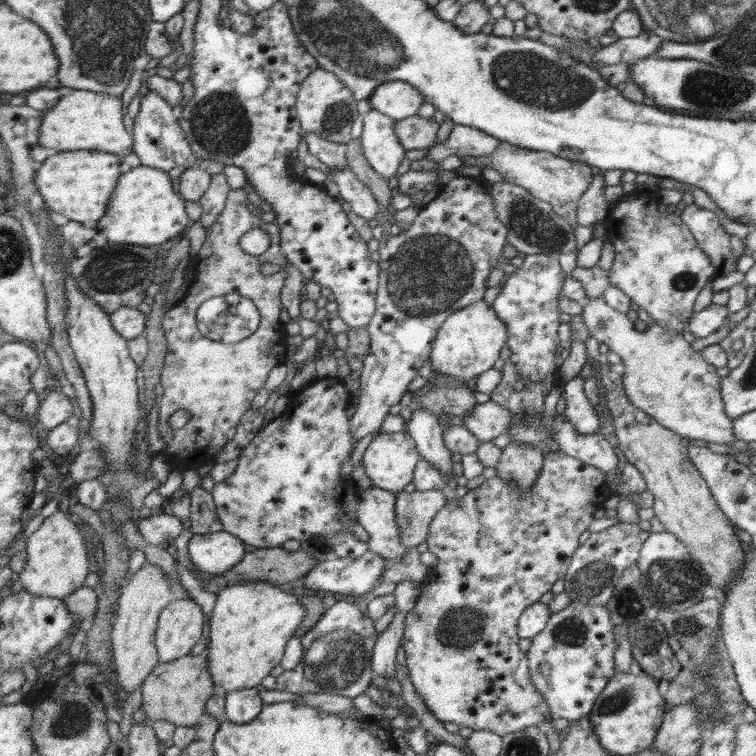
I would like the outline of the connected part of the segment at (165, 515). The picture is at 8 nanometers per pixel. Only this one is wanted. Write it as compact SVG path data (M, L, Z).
M170 511L154 512L151 518L136 523L138 531L148 544L165 547L168 538L177 538L185 530L182 522Z

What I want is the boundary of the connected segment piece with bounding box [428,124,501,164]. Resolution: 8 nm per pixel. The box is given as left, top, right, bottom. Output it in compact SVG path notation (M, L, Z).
M455 124L446 141L438 143L429 151L428 158L440 164L447 156L490 156L501 140L470 126Z

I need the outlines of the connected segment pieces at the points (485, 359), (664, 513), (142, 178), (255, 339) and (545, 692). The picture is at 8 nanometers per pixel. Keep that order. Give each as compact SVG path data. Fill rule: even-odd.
M482 299L446 317L431 346L431 369L459 380L470 380L490 370L500 358L500 350L506 345L508 338L505 322L498 318L496 313L491 305Z
M602 358L600 380L604 386L606 408L613 416L619 448L626 460L645 479L647 491L654 496L655 517L667 532L674 534L688 549L707 577L707 583L726 594L733 576L743 569L745 553L736 535L736 527L718 507L712 493L688 457L687 442L670 429L658 424L655 418L636 408L626 396L623 375L612 370L612 364Z
M140 165L122 173L114 187L106 212L94 225L100 234L106 234L107 242L158 246L174 238L185 226L193 224L186 214L186 200L172 188L172 179L166 170Z
M239 188L228 193L223 209L213 225L206 229L199 254L193 258L195 275L187 293L165 312L161 322L167 338L167 351L160 375L164 394L159 399L156 426L166 444L166 453L162 456L167 458L171 471L197 470L204 464L214 464L214 453L218 453L235 435L242 415L250 408L258 390L265 387L268 372L286 360L288 326L278 319L282 309L279 296L286 274L281 271L266 276L260 272L264 263L286 265L287 259L280 246L280 229L275 221L264 223L260 216L252 215L249 208L246 190ZM254 228L261 228L270 235L270 246L260 256L247 254L239 245L240 237ZM228 293L238 293L253 300L261 319L252 336L226 348L226 345L217 344L200 334L195 316L205 300ZM176 410L185 410L191 416L186 425L173 430L168 428L167 421Z
M571 602L562 611L554 609L544 630L531 638L532 644L525 652L529 677L545 698L551 718L564 718L571 724L586 717L592 710L600 692L617 673L614 627L606 606Z

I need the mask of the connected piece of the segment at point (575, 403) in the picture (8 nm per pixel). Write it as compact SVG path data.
M578 375L561 384L564 387L562 398L565 400L565 420L580 434L598 433L601 422L593 404L585 395L583 378Z

